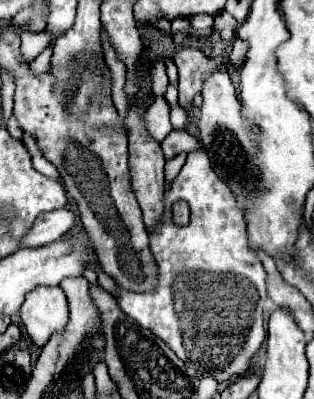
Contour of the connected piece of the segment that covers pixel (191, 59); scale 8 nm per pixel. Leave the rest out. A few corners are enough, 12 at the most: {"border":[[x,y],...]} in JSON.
{"border":[[183,48],[173,62],[179,70],[179,104],[189,114],[195,94],[219,61]]}

